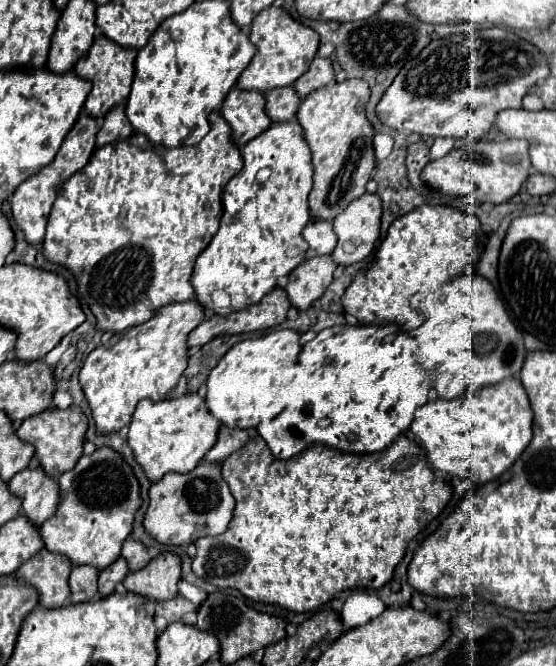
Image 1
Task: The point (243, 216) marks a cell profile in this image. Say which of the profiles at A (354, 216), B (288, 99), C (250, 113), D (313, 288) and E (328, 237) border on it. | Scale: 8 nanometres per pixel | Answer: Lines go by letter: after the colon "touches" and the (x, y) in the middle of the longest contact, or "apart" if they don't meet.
A: apart
B: touches (284, 121)
C: touches (256, 135)
D: touches (293, 268)
E: touches (304, 237)

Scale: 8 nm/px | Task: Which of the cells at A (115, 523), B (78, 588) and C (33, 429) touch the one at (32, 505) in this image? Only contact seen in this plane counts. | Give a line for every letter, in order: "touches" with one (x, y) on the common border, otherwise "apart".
A: touches (57, 504)
B: apart
C: touches (46, 472)

